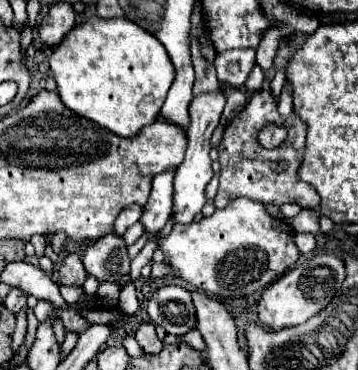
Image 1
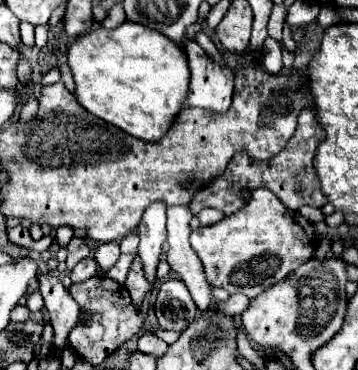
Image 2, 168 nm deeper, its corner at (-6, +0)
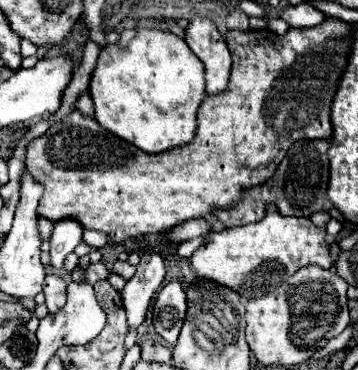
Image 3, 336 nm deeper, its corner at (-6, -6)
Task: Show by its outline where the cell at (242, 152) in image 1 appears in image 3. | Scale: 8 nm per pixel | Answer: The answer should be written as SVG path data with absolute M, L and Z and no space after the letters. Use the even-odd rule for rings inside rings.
M318 139L318 141L296 141L294 147L288 151L286 159L276 169L276 175L264 183L264 187L252 187L246 191L244 199L236 203L230 209L216 209L214 215L226 225L248 225L262 219L262 211L266 205L274 203L276 209L282 215L296 215L296 217L310 217L316 211L330 211L334 205L328 199L328 177L330 177L330 163L328 163L328 151L330 141ZM290 195L290 197L288 197Z

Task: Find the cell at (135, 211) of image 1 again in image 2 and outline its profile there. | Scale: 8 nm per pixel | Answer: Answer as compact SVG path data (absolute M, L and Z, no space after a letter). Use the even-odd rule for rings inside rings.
M136 231L128 233L128 237L124 237L120 241L120 249L122 249L122 253L136 253L136 249L138 249L138 233Z

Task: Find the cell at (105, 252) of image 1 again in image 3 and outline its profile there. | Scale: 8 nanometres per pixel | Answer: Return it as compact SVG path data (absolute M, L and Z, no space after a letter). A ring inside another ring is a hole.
M116 261L112 271L114 271L114 273L118 273L120 277L124 277L124 279L128 281L128 279L130 279L130 277L136 273L136 267L134 267L134 265L130 265L128 261L124 261L124 263L122 263L122 261Z

